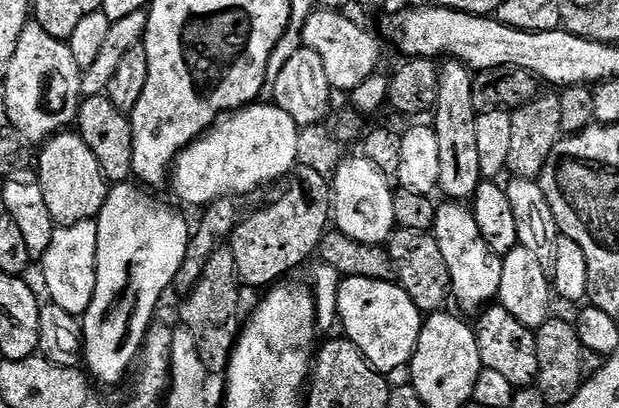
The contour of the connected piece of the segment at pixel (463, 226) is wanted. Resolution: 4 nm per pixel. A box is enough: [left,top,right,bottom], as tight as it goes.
[434,200,503,311]

